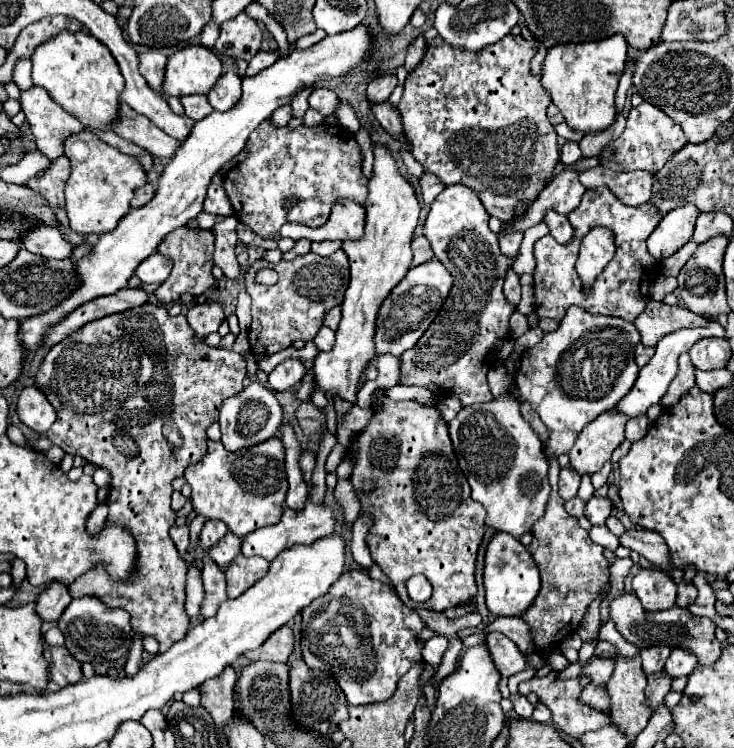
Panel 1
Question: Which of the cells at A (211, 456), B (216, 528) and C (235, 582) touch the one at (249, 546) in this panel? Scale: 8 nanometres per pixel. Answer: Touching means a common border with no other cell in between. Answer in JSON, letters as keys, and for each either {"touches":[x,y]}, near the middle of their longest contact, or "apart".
{"A":{"touches":[267,525]},"B":"apart","C":{"touches":[255,555]}}

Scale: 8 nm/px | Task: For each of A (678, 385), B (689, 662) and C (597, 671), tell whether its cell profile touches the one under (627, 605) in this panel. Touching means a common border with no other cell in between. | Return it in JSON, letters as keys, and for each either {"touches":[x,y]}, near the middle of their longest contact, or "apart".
{"A":"apart","B":{"touches":[689,652]},"C":"apart"}

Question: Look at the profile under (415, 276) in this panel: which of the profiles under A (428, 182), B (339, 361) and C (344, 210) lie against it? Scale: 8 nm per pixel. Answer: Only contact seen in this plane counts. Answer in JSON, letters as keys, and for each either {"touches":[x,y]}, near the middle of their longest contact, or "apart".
{"A":"apart","B":{"touches":[379,310]},"C":"apart"}

